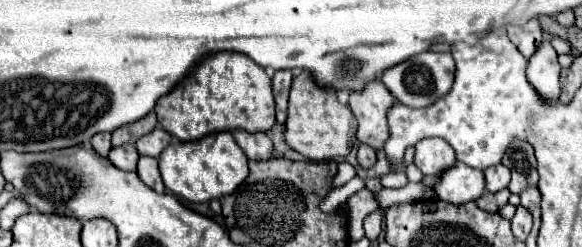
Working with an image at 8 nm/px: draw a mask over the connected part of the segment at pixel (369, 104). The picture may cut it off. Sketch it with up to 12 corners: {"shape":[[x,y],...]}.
{"shape":[[379,78],[349,96],[357,140],[375,150],[389,138],[393,96]]}

